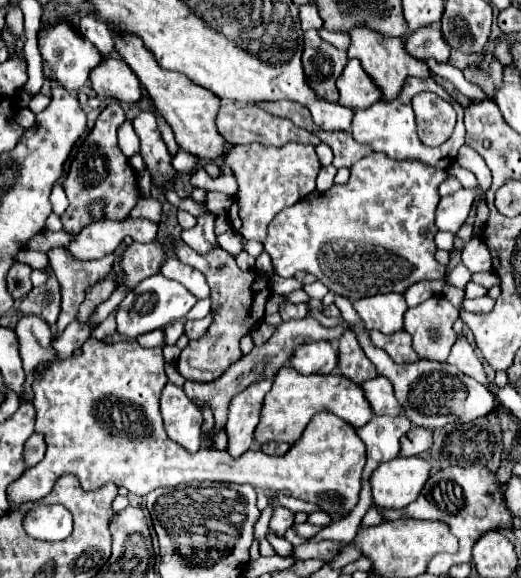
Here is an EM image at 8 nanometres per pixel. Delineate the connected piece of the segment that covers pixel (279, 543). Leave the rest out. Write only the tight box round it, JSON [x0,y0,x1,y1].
[268,532,294,556]

